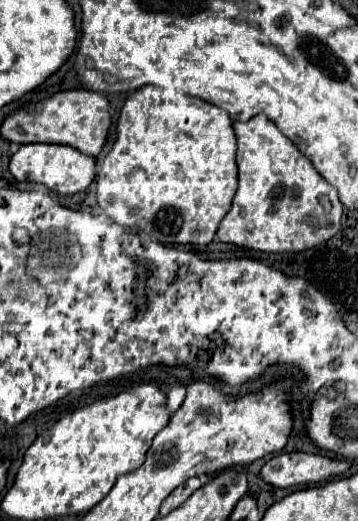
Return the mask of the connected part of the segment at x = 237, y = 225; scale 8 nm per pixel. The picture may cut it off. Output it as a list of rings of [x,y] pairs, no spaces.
[[[266,115],[234,125],[238,137],[238,191],[232,209],[218,227],[218,239],[266,253],[300,253],[326,243],[340,231],[342,203],[338,193],[318,175],[290,139]]]

